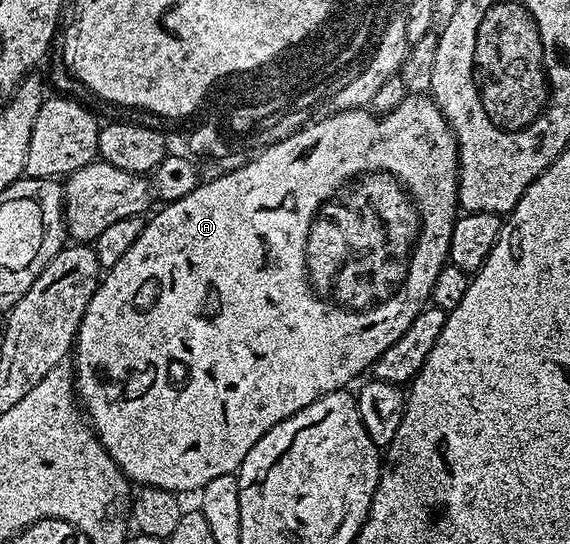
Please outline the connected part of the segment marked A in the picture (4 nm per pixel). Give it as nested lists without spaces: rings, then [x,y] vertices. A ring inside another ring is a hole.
[[[423,93],[408,94],[407,98],[401,101],[401,105],[397,105],[391,111],[380,115],[367,109],[336,110],[332,114],[325,116],[324,119],[316,118],[300,127],[298,131],[292,131],[291,134],[280,137],[277,142],[270,143],[269,146],[262,148],[256,154],[259,155],[256,159],[254,157],[248,158],[247,163],[241,165],[241,169],[233,169],[216,179],[200,182],[192,192],[186,193],[179,200],[173,200],[160,206],[160,211],[157,212],[158,210],[156,210],[150,216],[152,219],[148,218],[144,222],[141,237],[137,237],[137,241],[133,241],[129,253],[125,253],[125,257],[121,257],[121,261],[117,261],[117,265],[113,265],[102,276],[99,287],[93,293],[93,297],[85,309],[85,317],[81,321],[79,331],[75,334],[73,378],[78,402],[81,404],[91,427],[95,430],[95,436],[98,437],[100,445],[109,453],[109,457],[113,457],[113,461],[123,470],[123,474],[132,484],[139,487],[156,487],[176,493],[182,493],[182,491],[198,493],[205,485],[209,485],[209,481],[213,481],[213,477],[235,475],[240,465],[245,461],[249,449],[253,449],[253,445],[257,445],[257,441],[261,441],[261,437],[265,437],[265,433],[269,433],[269,429],[273,429],[273,425],[277,425],[281,421],[293,417],[293,413],[313,405],[313,401],[317,401],[322,395],[344,390],[348,385],[351,385],[347,383],[353,382],[362,371],[370,372],[375,366],[377,357],[381,357],[381,353],[385,353],[385,349],[389,349],[389,345],[393,345],[393,341],[397,341],[397,337],[401,337],[401,333],[405,333],[405,329],[409,329],[409,325],[413,325],[416,317],[422,313],[424,307],[428,306],[431,290],[434,289],[436,281],[439,280],[441,269],[448,266],[451,253],[451,234],[455,228],[457,212],[460,210],[459,146],[455,144],[455,132],[447,126],[447,119],[441,113],[441,109],[434,99]]]

